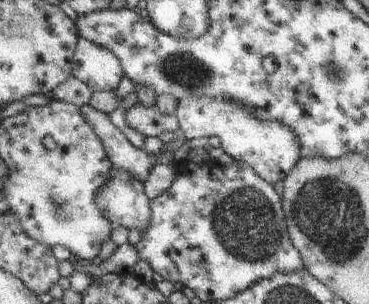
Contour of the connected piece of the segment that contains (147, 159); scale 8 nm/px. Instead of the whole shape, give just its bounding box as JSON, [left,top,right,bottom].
[80,104,155,183]

